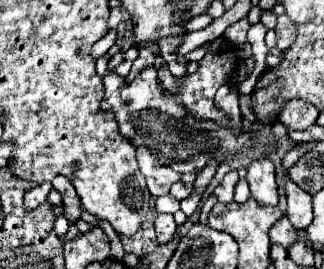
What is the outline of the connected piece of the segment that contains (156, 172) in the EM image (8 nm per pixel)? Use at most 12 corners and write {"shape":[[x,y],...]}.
{"shape":[[137,148],[139,170],[153,196],[169,194],[179,172]]}

